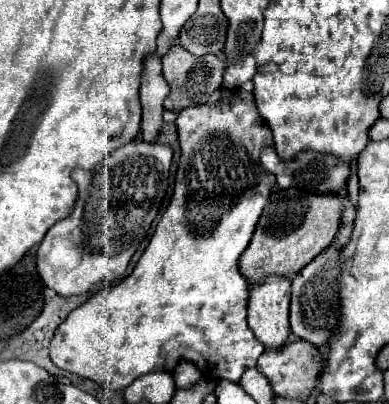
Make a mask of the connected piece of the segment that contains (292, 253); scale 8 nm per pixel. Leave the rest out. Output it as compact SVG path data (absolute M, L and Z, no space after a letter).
M296 186L288 190L274 188L270 194L270 204L264 208L254 236L240 258L240 272L250 284L258 284L258 280L272 274L290 276L292 272L302 270L316 258L316 254L334 242L346 204L348 196L340 198L336 194L308 192Z

